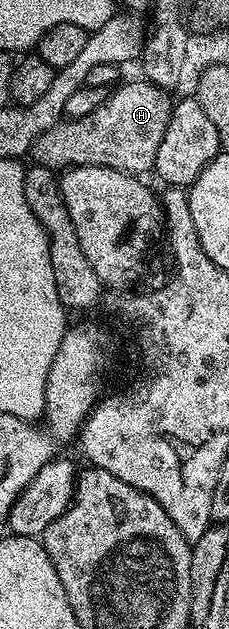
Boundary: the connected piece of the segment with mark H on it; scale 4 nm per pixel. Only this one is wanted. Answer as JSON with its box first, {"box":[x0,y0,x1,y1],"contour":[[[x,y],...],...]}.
{"box":[31,77,173,177],"contour":[[[137,77],[134,83],[123,83],[108,92],[103,105],[99,105],[93,115],[66,118],[40,135],[31,152],[32,162],[54,169],[110,167],[138,177],[144,176],[144,171],[152,172],[173,103],[165,89],[144,77]]]}

